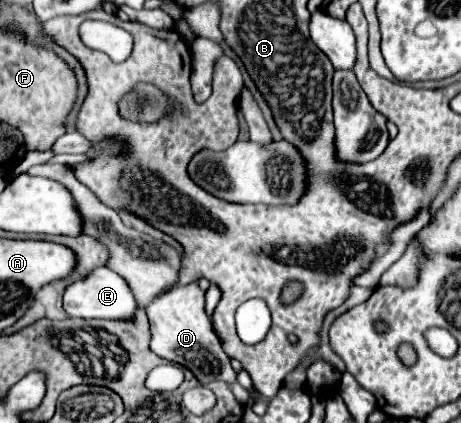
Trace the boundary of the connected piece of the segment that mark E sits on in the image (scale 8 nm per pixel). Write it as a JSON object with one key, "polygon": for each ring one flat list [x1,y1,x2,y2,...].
{"polygon":[[94,268,84,278,74,280,70,286,66,286,64,296,64,310,68,316,74,318,104,318,104,320,130,320,136,312,136,300,132,296,132,290,124,282,122,276,108,268]]}

